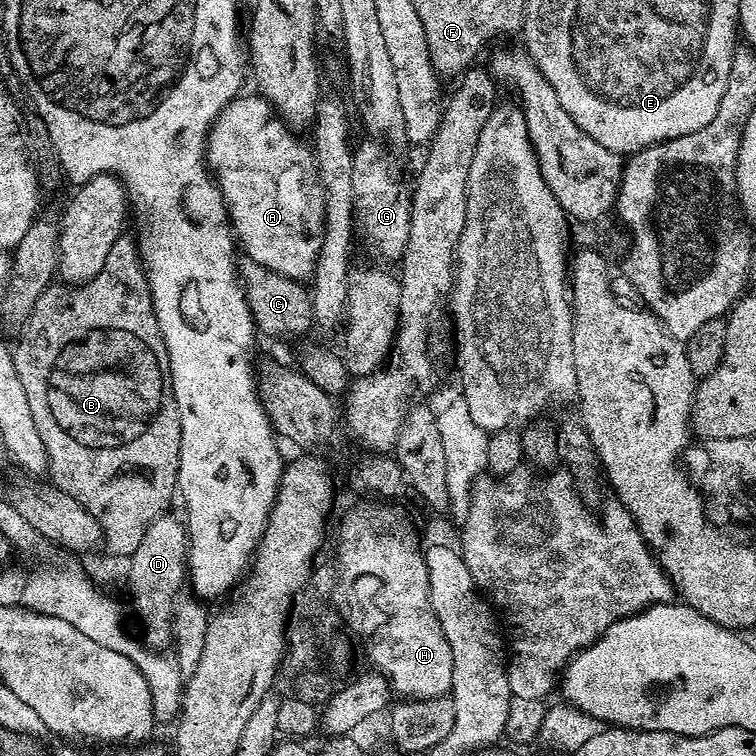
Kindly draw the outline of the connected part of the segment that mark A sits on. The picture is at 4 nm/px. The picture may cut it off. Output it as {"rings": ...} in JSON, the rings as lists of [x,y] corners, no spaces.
{"rings":[[[242,94],[212,124],[208,132],[206,163],[224,196],[228,218],[243,255],[258,262],[258,266],[266,266],[266,270],[274,270],[291,280],[308,282],[320,263],[324,241],[324,187],[320,184],[315,151],[309,145],[307,148],[300,144],[296,136],[299,135],[263,96]]]}

